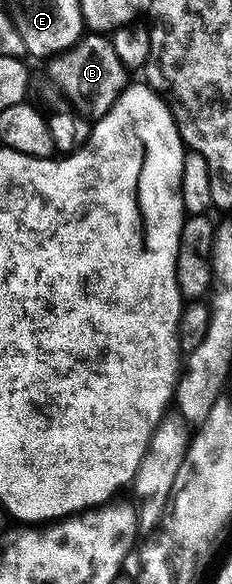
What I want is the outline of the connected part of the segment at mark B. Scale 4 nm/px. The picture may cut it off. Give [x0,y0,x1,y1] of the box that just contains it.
[48,32,127,120]

